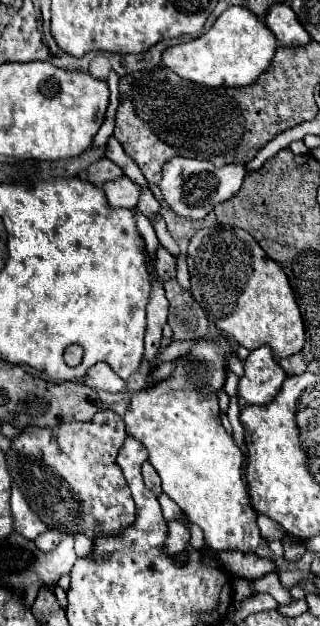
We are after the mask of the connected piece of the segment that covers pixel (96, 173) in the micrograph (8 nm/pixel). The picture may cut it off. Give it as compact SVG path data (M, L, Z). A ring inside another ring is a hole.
M101 159L99 163L89 167L89 181L95 183L97 187L101 187L103 183L113 181L113 179L117 179L121 175L125 175L123 169L119 165L115 165L113 161L109 161L109 159Z

